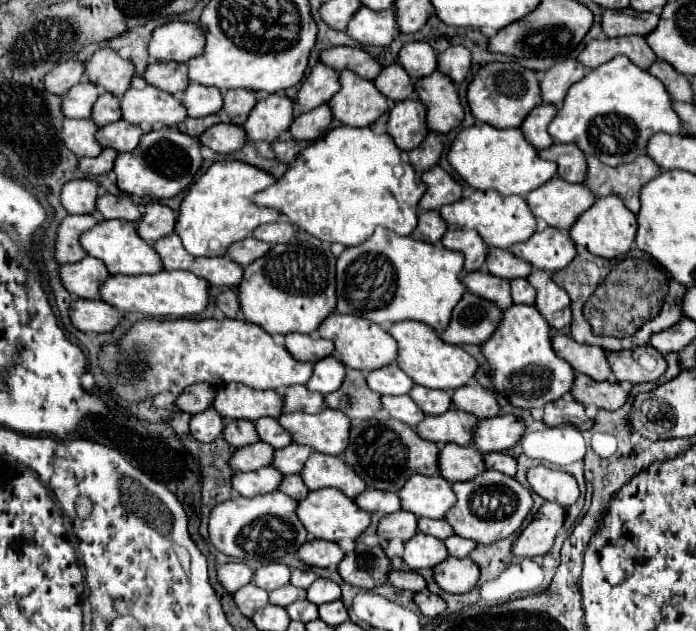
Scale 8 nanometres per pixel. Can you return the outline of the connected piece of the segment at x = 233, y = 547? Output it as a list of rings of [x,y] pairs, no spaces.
[[[270,492],[254,498],[234,498],[222,504],[216,504],[210,512],[208,536],[210,544],[240,562],[246,562],[250,568],[258,568],[268,562],[276,562],[286,554],[296,554],[296,550],[308,540],[308,532],[296,516],[296,500],[288,498],[282,492]]]

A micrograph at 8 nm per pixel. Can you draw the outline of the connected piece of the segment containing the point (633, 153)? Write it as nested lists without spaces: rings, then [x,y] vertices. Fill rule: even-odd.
[[[616,56],[592,68],[580,82],[570,86],[548,132],[554,142],[572,142],[586,156],[596,156],[608,166],[618,166],[644,154],[650,136],[656,132],[680,134],[680,118],[672,110],[672,100],[658,78],[634,66],[628,58]]]

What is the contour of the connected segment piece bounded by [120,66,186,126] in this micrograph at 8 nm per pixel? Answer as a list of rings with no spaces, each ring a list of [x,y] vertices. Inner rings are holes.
[[[136,66],[135,75],[131,80],[131,87],[142,90],[128,90],[128,92],[126,92],[126,94],[122,96],[122,100],[120,100],[122,120],[126,120],[126,122],[130,122],[130,124],[136,124],[136,126],[140,126],[140,124],[144,124],[144,122],[146,122],[146,124],[162,124],[162,126],[176,126],[176,124],[180,124],[180,122],[182,122],[182,118],[186,118],[186,108],[182,106],[182,102],[180,102],[178,98],[174,98],[172,94],[166,94],[166,92],[162,92],[162,90],[158,90],[158,88],[154,90],[154,86],[147,86],[142,76],[136,76]]]

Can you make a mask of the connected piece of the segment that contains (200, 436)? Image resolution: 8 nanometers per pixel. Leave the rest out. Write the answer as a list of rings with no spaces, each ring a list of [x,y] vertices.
[[[206,408],[200,414],[194,414],[190,420],[190,434],[198,442],[212,442],[218,436],[222,436],[224,424],[218,414],[214,414],[214,408]]]

